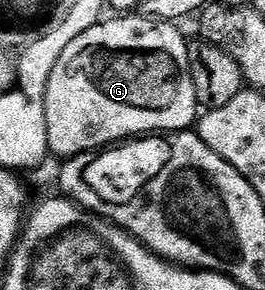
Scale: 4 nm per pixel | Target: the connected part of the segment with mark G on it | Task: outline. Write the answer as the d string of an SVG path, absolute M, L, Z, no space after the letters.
M112 17L107 21L101 21L88 26L82 34L74 37L70 45L62 48L56 55L56 64L48 78L46 85L46 97L44 98L44 112L46 113L46 137L48 138L48 149L53 156L61 155L61 160L67 161L73 155L81 155L87 151L99 151L107 149L121 141L131 140L133 137L148 137L153 133L175 133L189 130L197 122L198 104L194 93L194 81L190 77L190 61L188 60L189 40L179 31L179 26L168 21L150 19L147 17Z

